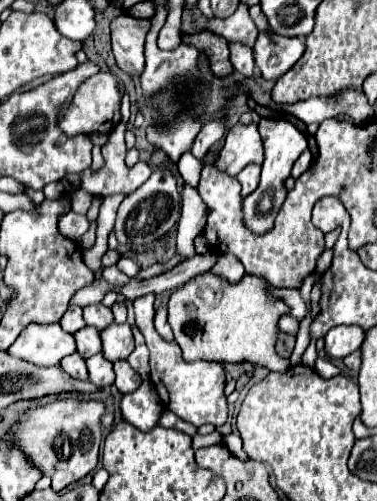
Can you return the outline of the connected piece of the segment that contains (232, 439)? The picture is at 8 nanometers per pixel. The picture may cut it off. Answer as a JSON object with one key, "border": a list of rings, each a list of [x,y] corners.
{"border":[[[229,434],[223,437],[224,445],[239,459],[243,461],[250,460],[249,456],[244,452],[242,447],[242,439],[238,434]]]}

